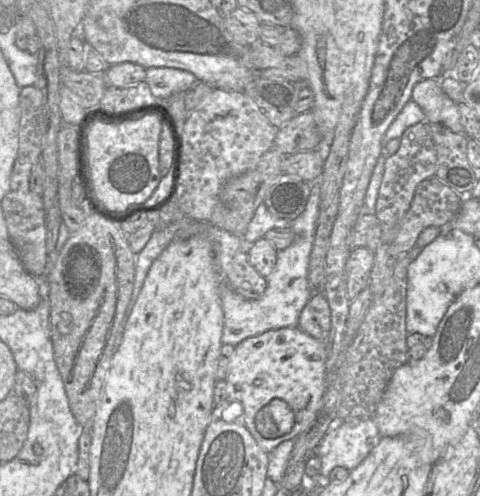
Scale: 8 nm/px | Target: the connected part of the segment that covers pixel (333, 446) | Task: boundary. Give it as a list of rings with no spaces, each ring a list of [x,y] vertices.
[[[373,418],[361,421],[339,420],[313,450],[322,464],[317,480],[330,480],[330,472],[335,467],[344,467],[349,471],[355,469],[381,438]]]

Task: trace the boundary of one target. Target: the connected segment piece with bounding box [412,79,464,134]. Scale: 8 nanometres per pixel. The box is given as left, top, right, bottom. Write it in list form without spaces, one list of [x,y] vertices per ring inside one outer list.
[[[425,79],[418,82],[412,91],[412,99],[423,110],[426,121],[439,123],[455,133],[463,133],[458,104],[443,91],[441,80]]]

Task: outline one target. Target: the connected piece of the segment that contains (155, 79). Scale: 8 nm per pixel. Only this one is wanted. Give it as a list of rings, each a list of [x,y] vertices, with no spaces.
[[[151,67],[146,69],[145,81],[157,99],[168,99],[175,93],[185,93],[198,80],[194,74],[170,67]]]

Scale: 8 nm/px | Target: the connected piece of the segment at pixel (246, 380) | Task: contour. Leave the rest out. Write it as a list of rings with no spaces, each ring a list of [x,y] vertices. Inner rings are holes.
[[[298,326],[267,330],[235,346],[225,379],[228,399],[242,404],[244,424],[266,453],[284,441],[294,440],[315,420],[326,390],[326,356],[326,342],[311,337]]]

